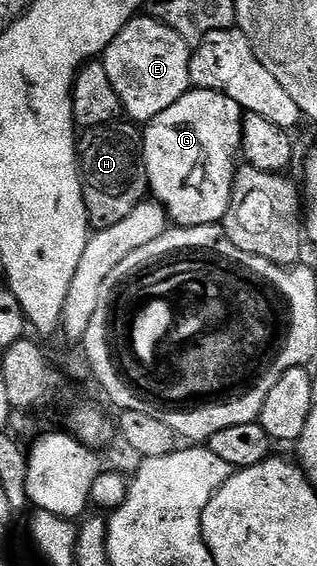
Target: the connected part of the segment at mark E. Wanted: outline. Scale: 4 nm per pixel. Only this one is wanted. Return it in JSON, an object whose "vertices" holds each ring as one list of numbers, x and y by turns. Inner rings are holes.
{"vertices":[[148,16,132,18,117,33,115,40,111,40,103,55,107,80,111,80,111,88,115,88,122,111,126,115,129,113,128,117,137,124,148,124,152,118,159,116,159,112,167,112,175,100,190,90,192,59,189,41]]}

